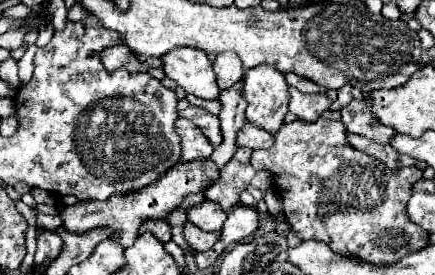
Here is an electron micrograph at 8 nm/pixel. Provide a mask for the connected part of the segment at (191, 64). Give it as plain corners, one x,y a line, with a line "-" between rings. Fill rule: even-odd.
173,48
167,52
167,56
161,56
161,62
165,74
175,80
187,94
209,100
219,96
213,66
203,50

